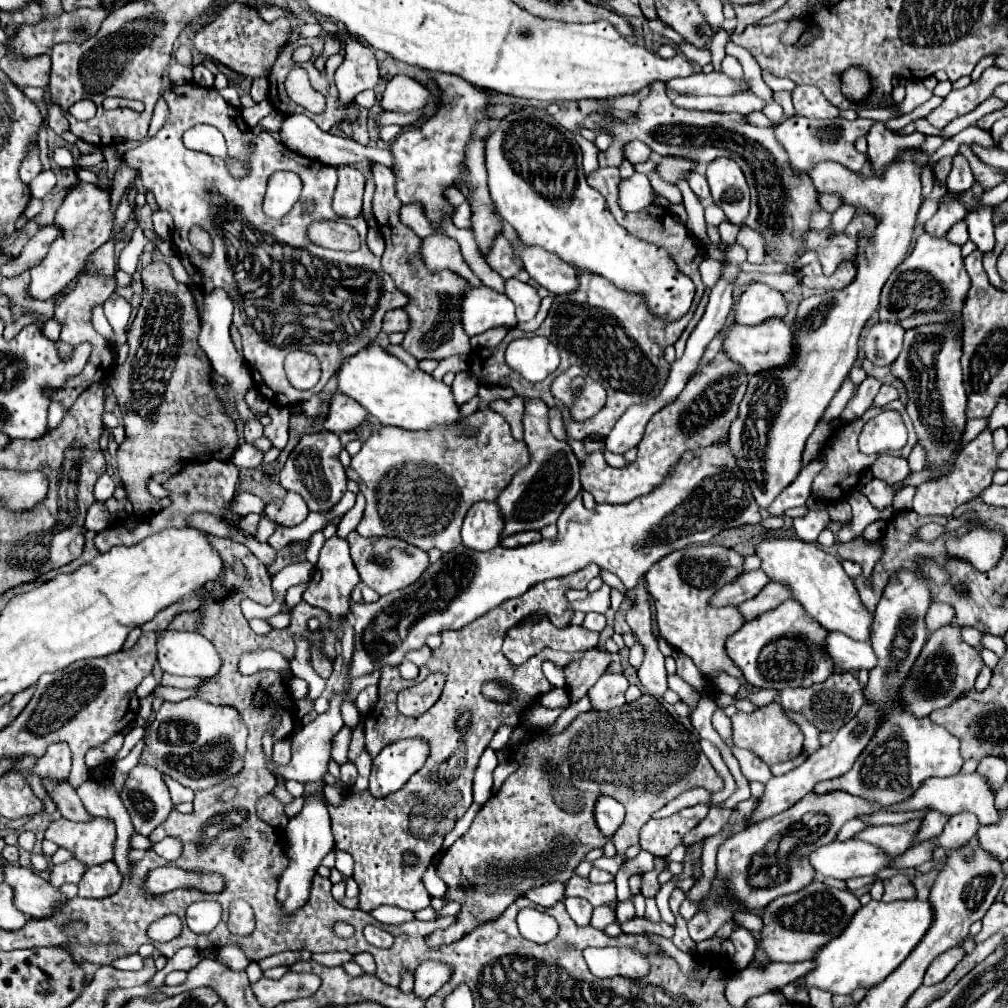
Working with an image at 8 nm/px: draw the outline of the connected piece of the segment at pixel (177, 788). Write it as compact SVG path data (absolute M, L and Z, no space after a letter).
M164 776L164 782L166 782L166 786L168 786L170 794L172 794L172 802L176 806L182 804L182 802L192 802L194 800L194 792L190 788L184 788L182 784L178 784L176 780L172 780L168 776Z

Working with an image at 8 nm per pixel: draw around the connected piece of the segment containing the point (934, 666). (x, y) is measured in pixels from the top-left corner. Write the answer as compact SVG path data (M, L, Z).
M954 624L940 628L934 634L930 634L926 646L922 648L910 672L910 678L904 682L902 698L906 706L910 706L910 712L914 716L928 716L932 710L952 704L952 700L956 700L960 694L970 690L974 686L974 680L982 664L984 662L980 654L976 654L976 650L960 638L960 630Z

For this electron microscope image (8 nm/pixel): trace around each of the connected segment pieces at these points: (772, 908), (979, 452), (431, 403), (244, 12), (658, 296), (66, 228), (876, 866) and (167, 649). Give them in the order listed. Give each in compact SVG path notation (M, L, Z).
M812 880L800 892L780 896L762 908L764 928L760 932L758 950L762 950L772 962L802 962L812 960L814 952L828 940L836 938L850 922L854 912L860 908L858 898L850 890L830 888L818 880Z
M984 430L980 436L976 436L972 442L964 446L954 464L954 470L948 476L942 476L938 480L928 480L918 486L918 492L914 496L914 512L918 512L920 516L930 516L930 514L952 516L956 506L976 498L984 488L992 484L992 476L996 472L996 458L998 452L992 448L992 432Z
M378 344L364 346L360 352L342 358L336 378L338 390L342 394L354 398L372 418L386 426L424 430L432 424L454 424L460 418L458 404L454 402L450 386L434 380L422 370L410 370L402 360Z
M232 2L226 6L210 24L198 28L194 36L194 48L216 62L240 72L242 76L268 76L276 56L278 46L288 38L290 24L286 18L280 18L274 24L268 24L260 18L260 14L244 2Z
M524 106L498 120L496 130L486 140L486 170L492 202L498 214L514 226L522 242L542 246L544 250L558 254L570 266L596 272L626 292L644 294L648 308L660 318L676 320L688 312L694 298L692 280L678 272L666 250L630 236L614 220L608 210L606 198L586 182L586 174L582 168L582 150L576 144L574 134L560 126L544 108Z
M80 182L64 198L60 210L56 212L54 224L60 226L64 234L50 246L50 252L40 262L40 266L30 268L32 282L30 282L28 294L36 300L48 300L60 290L64 290L70 282L74 282L76 276L82 272L86 258L110 238L114 228L112 214L110 214L110 194L100 186Z
M834 840L812 852L810 864L818 880L838 878L848 880L854 876L870 876L888 868L892 858L882 854L876 846L860 840Z
M162 630L156 642L158 664L164 672L176 676L198 676L210 678L222 666L222 660L202 634Z

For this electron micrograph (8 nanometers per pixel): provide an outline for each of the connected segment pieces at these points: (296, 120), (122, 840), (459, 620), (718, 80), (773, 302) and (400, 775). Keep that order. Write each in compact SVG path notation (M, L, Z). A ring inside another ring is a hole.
M292 114L292 116L286 116L284 124L282 124L282 130L280 130L280 136L282 136L282 144L292 148L294 152L300 152L302 156L308 156L312 160L320 160L322 164L328 164L328 166L340 166L340 164L356 164L356 162L362 162L362 160L370 160L370 162L380 162L380 164L386 164L386 166L392 166L392 154L390 150L380 150L380 148L372 148L372 146L360 146L358 142L350 140L350 138L340 138L340 136L332 136L324 130L320 130L308 116L304 114Z
M86 780L76 792L84 808L92 816L106 816L114 820L118 834L114 844L114 862L120 868L120 874L126 876L132 864L132 860L128 858L128 850L130 850L130 836L134 832L134 826L118 792L114 790L110 780Z
M708 446L696 452L686 452L682 462L676 464L668 480L664 480L652 494L636 498L628 504L612 506L612 504L596 504L592 510L586 510L582 504L582 494L578 494L570 504L566 504L564 512L558 518L558 536L554 540L540 540L520 548L504 548L496 546L488 552L476 552L464 546L454 548L444 554L408 588L382 596L374 604L358 604L352 600L352 616L354 616L354 654L348 666L348 678L354 682L360 676L368 676L384 666L400 666L408 652L420 650L428 636L442 634L446 630L458 630L478 616L484 616L492 608L502 602L524 594L530 586L546 580L572 574L580 568L586 568L590 562L598 564L602 570L616 574L626 588L636 588L640 578L666 554L674 550L682 550L690 544L704 544L714 538L724 528L734 528L740 524L756 524L760 522L760 510L752 496L744 474L740 472L734 456L728 446Z
M700 72L686 78L668 80L666 90L676 94L688 94L688 96L706 96L706 94L732 96L732 94L738 94L740 90L748 90L748 84L746 82L738 84L736 80L728 78L722 72L710 72L710 74Z
M750 282L732 306L732 318L738 324L748 324L748 326L760 324L770 316L780 318L784 314L786 314L784 296L778 290L758 282Z
M398 740L386 746L372 762L370 772L370 794L374 798L384 798L396 792L408 778L422 768L428 758L426 740Z

